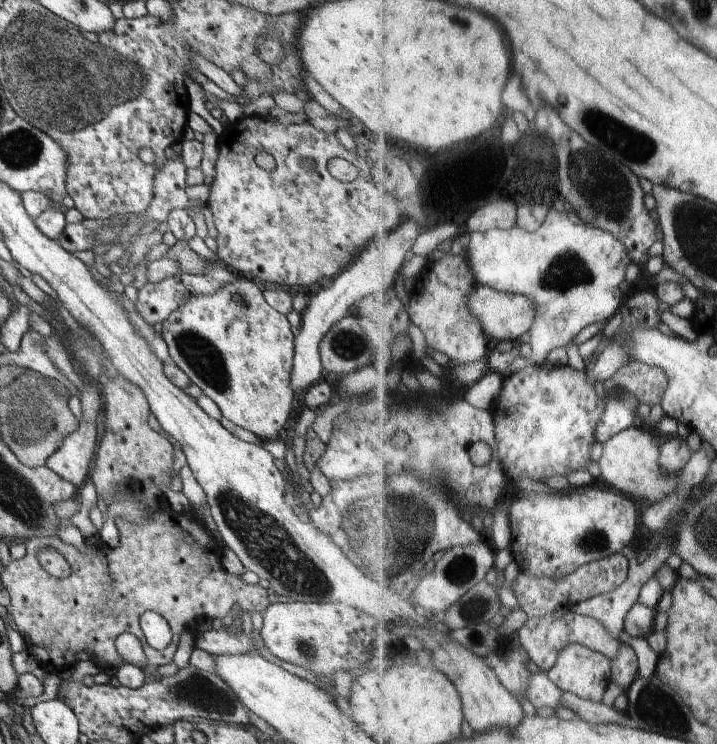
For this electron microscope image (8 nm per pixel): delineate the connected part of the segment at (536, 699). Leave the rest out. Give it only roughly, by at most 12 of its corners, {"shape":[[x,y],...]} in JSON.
{"shape":[[546,670],[533,673],[528,698],[537,707],[557,708],[562,690]]}

